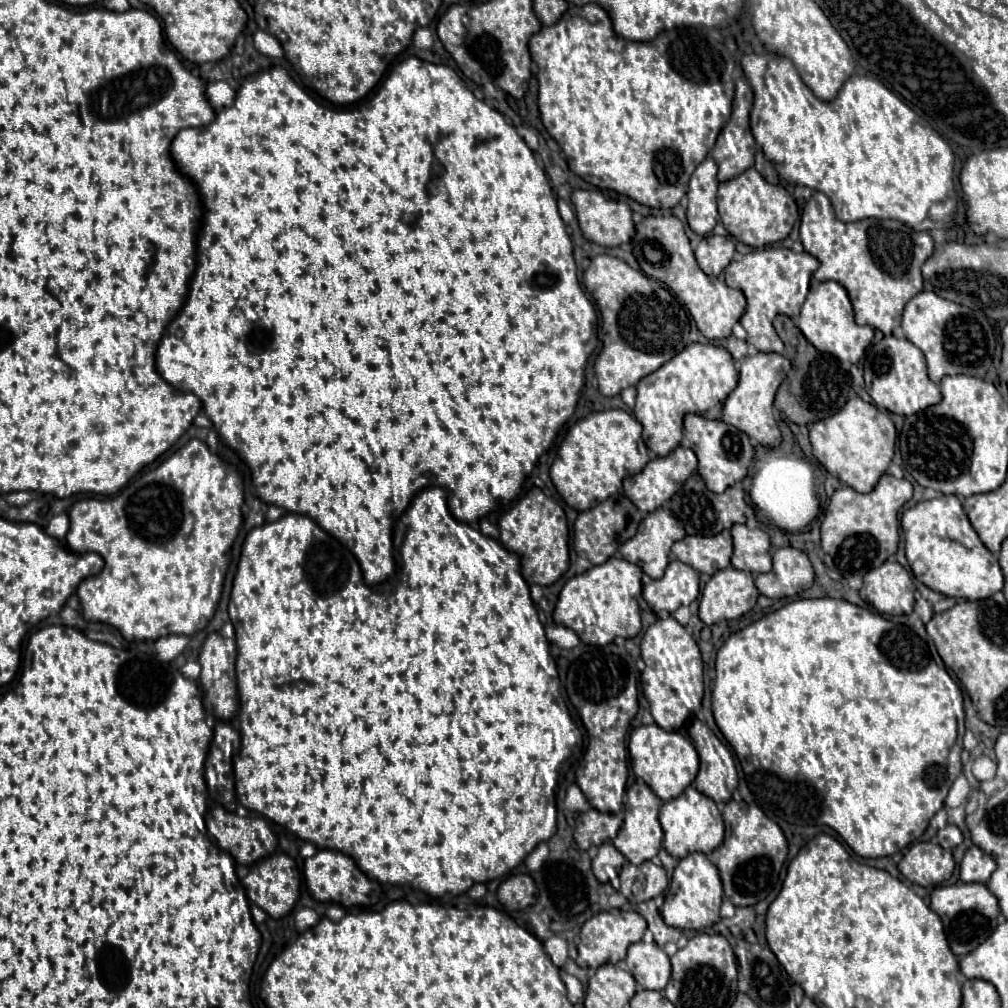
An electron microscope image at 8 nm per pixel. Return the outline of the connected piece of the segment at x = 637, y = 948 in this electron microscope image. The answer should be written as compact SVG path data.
M655 942L631 944L625 962L633 962L633 978L645 990L663 990L671 978L669 956Z

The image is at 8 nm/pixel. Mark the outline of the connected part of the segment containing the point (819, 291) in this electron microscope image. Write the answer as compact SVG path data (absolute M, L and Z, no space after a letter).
M817 280L811 282L807 300L801 306L797 326L817 350L823 350L823 352L839 358L841 362L851 362L851 364L859 362L859 358L865 354L865 348L873 340L873 328L859 326L855 322L853 306L849 302L845 288L839 282L817 282Z

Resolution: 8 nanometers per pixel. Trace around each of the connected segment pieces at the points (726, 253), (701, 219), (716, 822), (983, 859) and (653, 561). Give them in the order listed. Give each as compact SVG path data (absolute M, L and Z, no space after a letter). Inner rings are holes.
M705 236L695 248L695 258L707 276L721 276L733 260L735 242L731 236Z
M707 156L691 176L687 222L693 232L709 234L717 224L717 164Z
M689 786L681 796L663 802L663 806L659 808L659 822L663 828L663 846L675 858L685 858L693 852L709 854L723 842L725 834L723 818L715 802L711 802L711 798L707 798L705 794L699 794L695 786Z
M971 846L965 852L963 860L961 860L959 874L961 874L963 882L987 882L989 876L993 874L995 866L997 864L995 864L995 860L989 854L985 854L977 846Z
M663 508L647 514L633 538L621 548L621 556L627 562L637 564L651 578L661 578L667 564L671 546L685 536L683 526Z

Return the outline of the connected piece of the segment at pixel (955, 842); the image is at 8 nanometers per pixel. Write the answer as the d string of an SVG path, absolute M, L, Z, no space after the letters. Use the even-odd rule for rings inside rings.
M947 824L943 830L937 832L937 838L935 838L945 850L953 850L955 846L959 846L963 842L963 834L957 826L953 824Z

